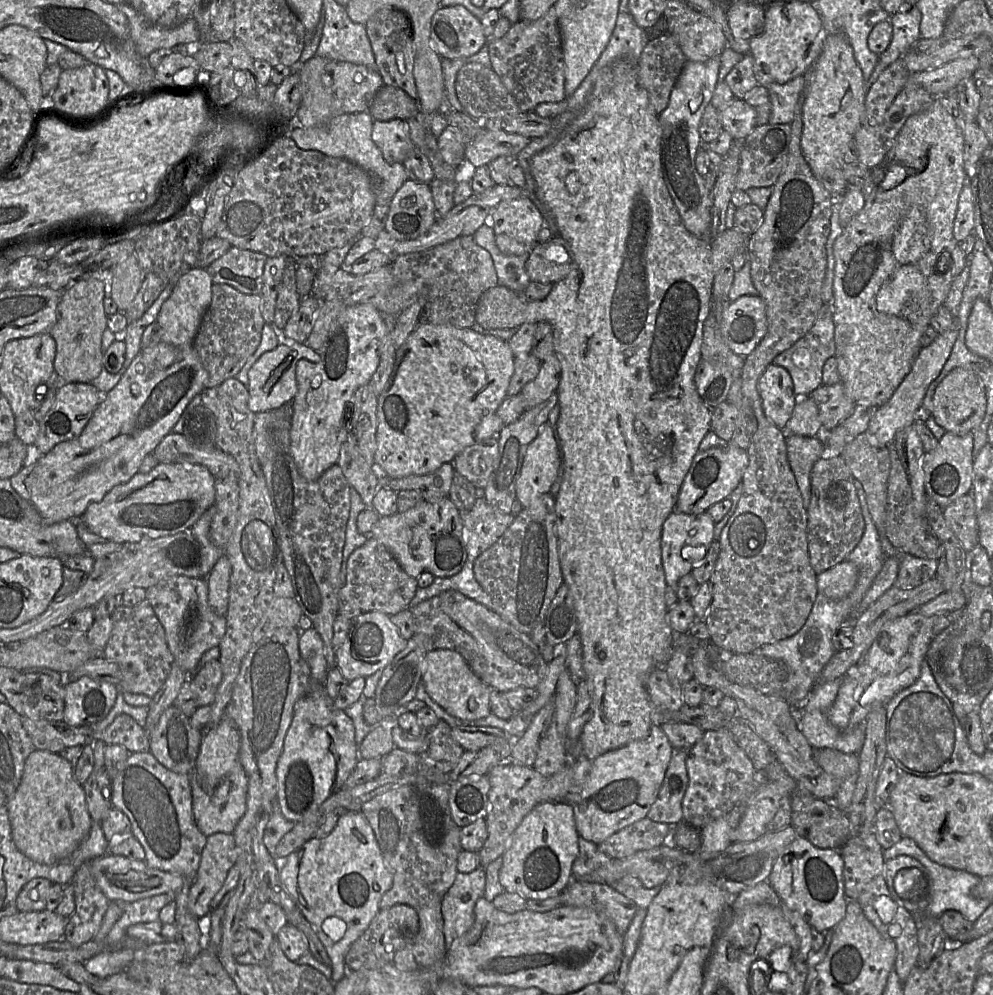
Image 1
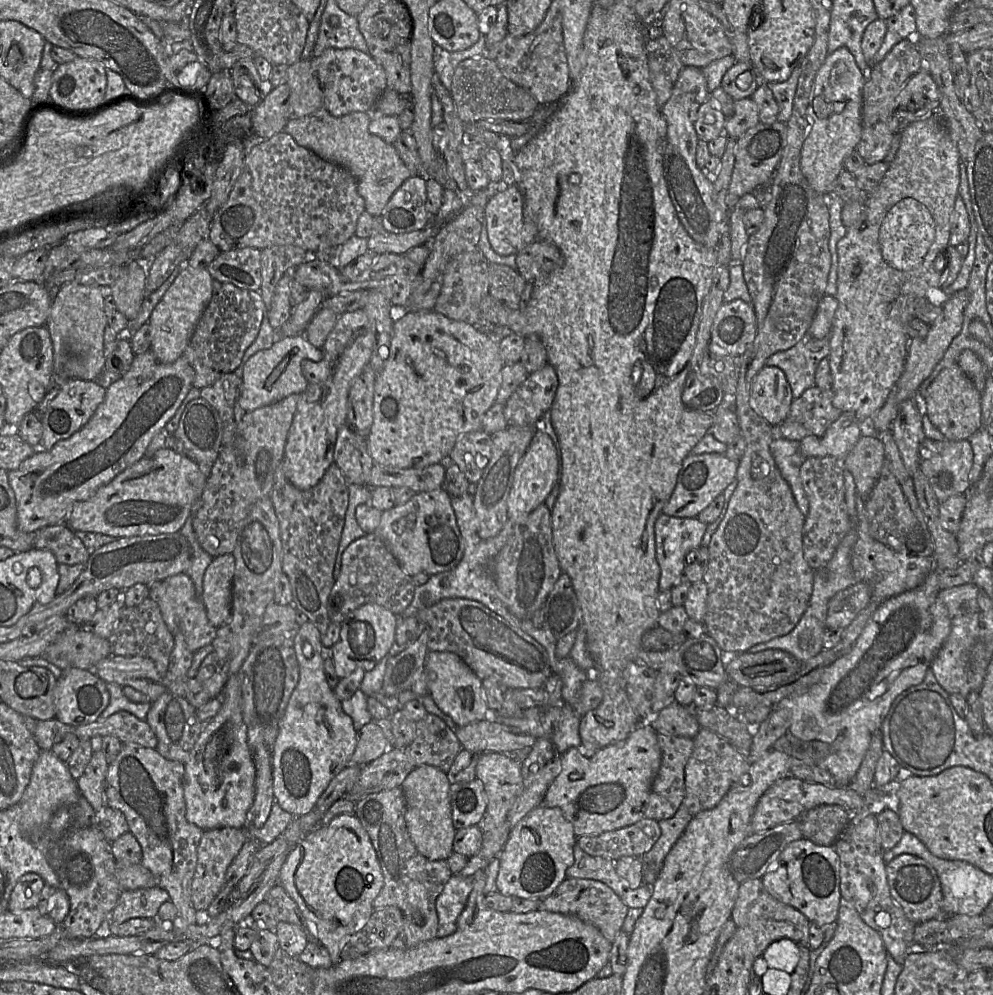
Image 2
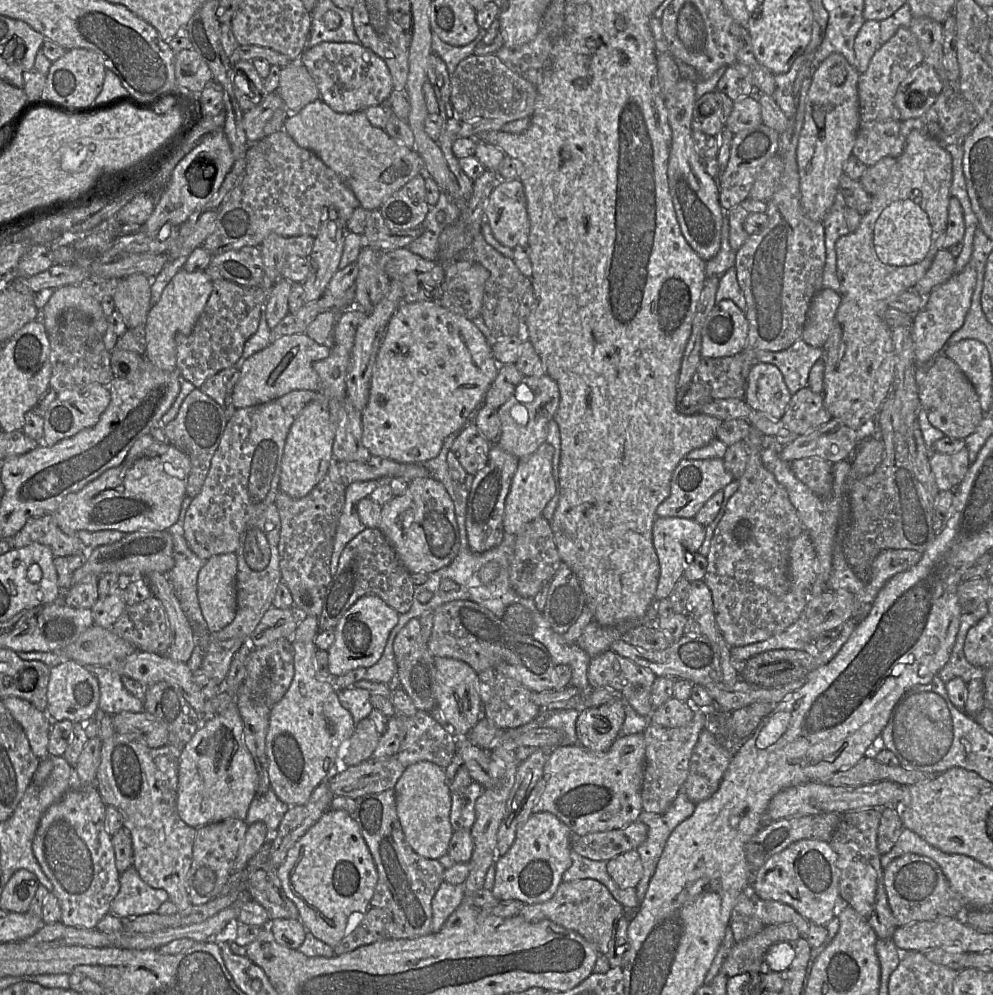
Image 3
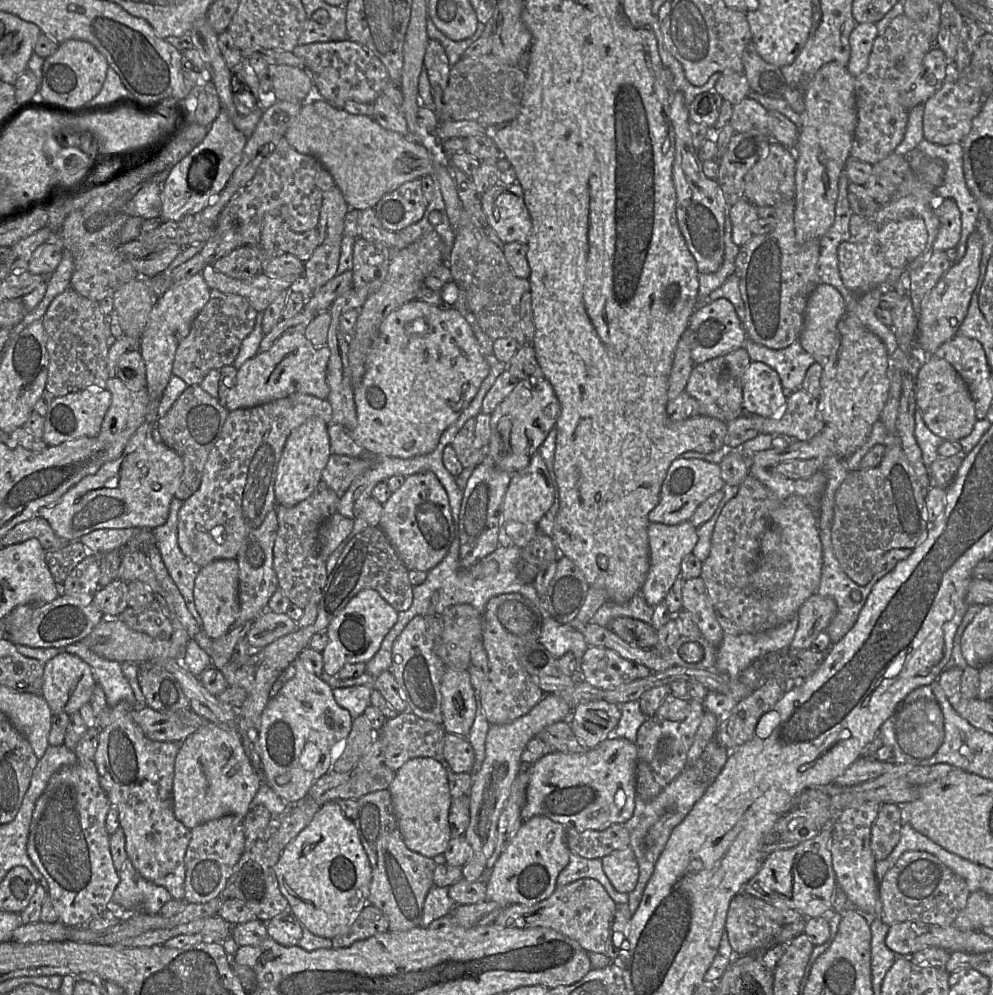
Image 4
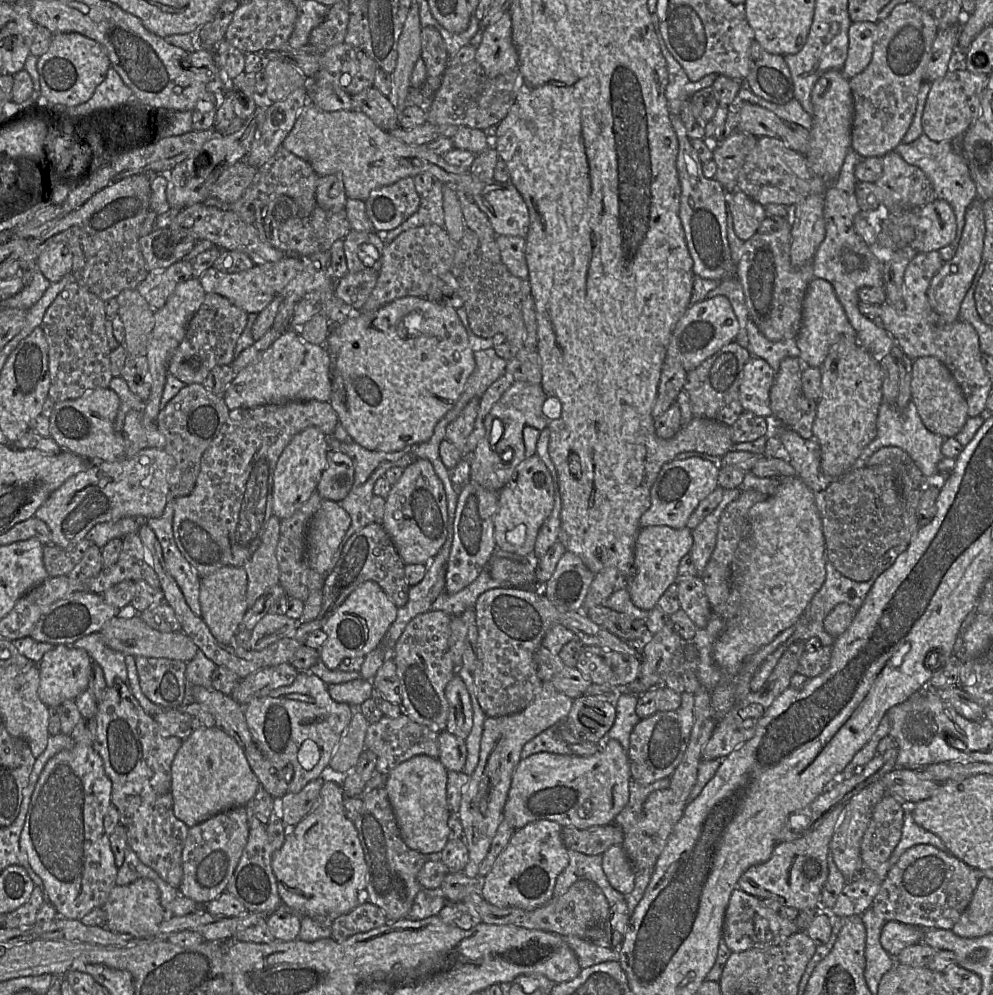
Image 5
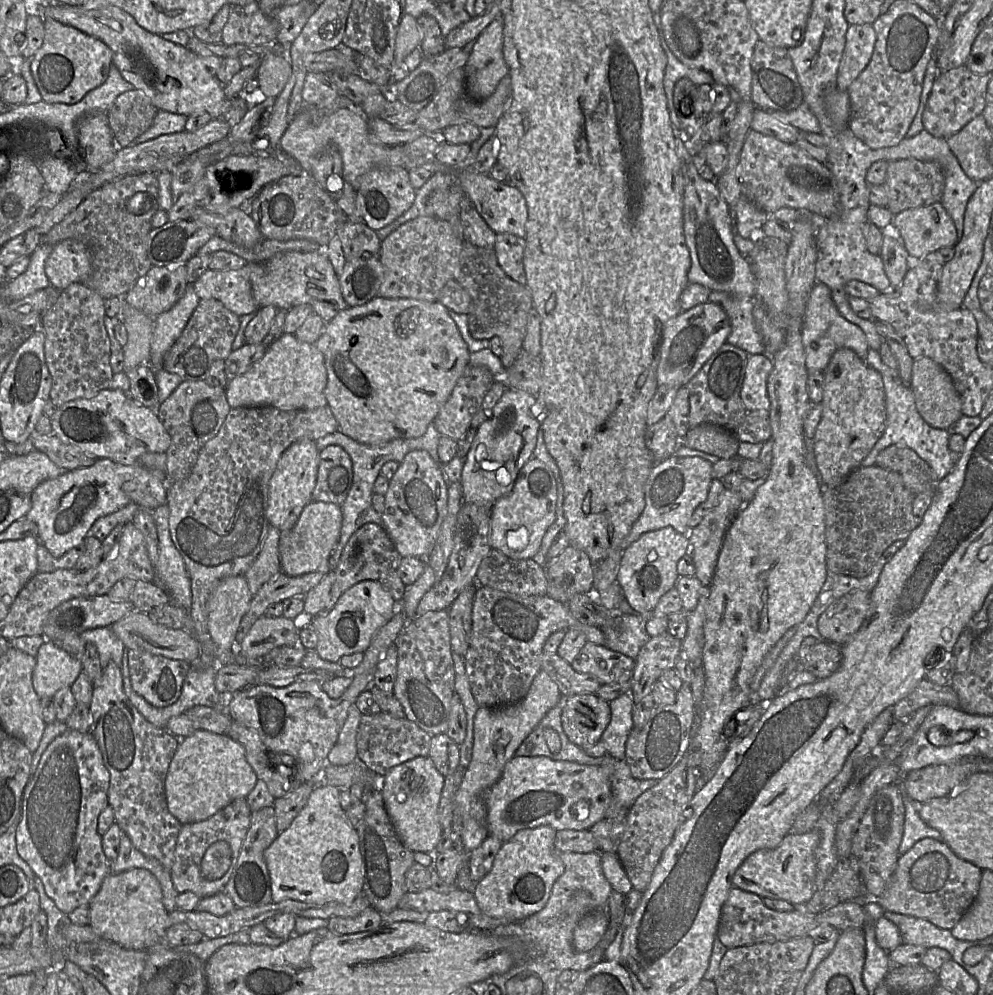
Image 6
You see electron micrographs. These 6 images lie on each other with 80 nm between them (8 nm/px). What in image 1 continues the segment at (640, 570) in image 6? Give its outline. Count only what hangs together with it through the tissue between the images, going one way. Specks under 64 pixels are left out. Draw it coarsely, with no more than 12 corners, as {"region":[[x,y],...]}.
{"region":[[673,511],[665,520],[661,554],[668,586],[691,574],[684,546],[715,540],[707,511]]}

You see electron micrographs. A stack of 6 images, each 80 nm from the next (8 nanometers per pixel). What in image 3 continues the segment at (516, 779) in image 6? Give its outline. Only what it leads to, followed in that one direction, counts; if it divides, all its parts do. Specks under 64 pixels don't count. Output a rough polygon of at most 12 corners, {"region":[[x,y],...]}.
{"region":[[643,732],[552,749],[533,813],[584,835],[643,811]]}

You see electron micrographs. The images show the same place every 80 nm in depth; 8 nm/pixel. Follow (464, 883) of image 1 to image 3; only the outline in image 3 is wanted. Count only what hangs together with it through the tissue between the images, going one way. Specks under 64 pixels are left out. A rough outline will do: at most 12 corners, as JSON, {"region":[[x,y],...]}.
{"region":[[442,882],[432,898],[431,932],[464,899],[465,886]]}

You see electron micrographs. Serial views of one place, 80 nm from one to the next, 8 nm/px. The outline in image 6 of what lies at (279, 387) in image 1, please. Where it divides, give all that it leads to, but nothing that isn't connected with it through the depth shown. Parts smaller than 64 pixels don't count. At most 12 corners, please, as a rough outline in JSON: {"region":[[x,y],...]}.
{"region":[[284,333],[228,381],[230,408],[328,405],[321,351]]}

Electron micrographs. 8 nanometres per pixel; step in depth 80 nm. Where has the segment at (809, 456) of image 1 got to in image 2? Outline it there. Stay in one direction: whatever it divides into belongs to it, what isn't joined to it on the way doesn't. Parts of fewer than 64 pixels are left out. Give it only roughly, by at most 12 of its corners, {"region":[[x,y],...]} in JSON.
{"region":[[775,437],[770,450],[806,517],[800,442]]}

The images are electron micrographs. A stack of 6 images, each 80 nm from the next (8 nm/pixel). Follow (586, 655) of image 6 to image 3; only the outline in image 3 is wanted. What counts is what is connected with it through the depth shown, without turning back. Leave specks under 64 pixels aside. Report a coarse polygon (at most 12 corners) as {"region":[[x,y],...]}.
{"region":[[609,649],[590,659],[591,688],[621,692],[641,716],[654,712],[657,676]]}

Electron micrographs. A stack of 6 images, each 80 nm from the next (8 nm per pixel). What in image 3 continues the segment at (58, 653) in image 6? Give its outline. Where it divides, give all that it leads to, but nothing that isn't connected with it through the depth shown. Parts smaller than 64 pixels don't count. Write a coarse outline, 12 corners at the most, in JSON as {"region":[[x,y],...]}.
{"region":[[66,660],[50,668],[46,714],[85,723],[99,709],[98,680]]}

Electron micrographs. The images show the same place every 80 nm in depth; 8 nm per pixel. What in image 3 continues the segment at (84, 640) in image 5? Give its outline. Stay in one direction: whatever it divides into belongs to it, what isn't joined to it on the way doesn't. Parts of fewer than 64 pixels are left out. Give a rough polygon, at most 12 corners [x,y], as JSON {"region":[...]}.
{"region":[[87,667],[97,678],[99,709],[110,715],[144,711],[112,668]]}

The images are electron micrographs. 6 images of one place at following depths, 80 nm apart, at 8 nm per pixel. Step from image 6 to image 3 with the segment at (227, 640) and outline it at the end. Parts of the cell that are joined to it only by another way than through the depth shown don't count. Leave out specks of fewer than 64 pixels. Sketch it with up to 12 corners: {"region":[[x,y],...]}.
{"region":[[235,553],[211,557],[197,596],[208,633],[235,618]]}

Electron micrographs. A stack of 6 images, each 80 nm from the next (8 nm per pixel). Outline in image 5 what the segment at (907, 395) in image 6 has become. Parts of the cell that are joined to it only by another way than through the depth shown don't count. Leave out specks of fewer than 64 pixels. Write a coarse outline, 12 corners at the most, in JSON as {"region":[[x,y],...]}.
{"region":[[883,401],[877,435],[852,469],[877,450],[906,451],[939,489],[948,475],[937,464],[945,438],[928,430],[911,401],[903,410]]}

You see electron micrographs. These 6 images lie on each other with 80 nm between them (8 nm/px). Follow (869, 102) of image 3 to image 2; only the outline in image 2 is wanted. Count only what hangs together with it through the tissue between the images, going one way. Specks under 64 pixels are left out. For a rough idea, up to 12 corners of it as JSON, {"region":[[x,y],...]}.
{"region":[[915,39],[894,45],[870,70],[862,93],[865,164],[885,160],[894,100],[920,70]]}

